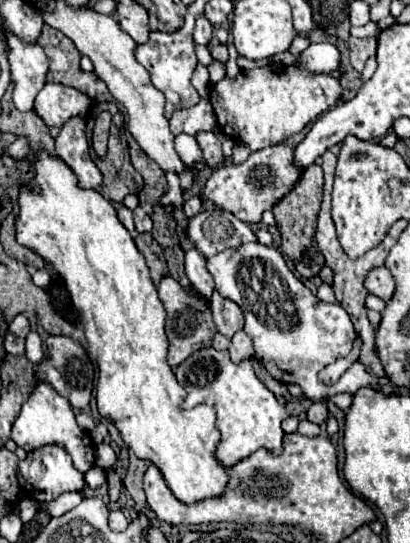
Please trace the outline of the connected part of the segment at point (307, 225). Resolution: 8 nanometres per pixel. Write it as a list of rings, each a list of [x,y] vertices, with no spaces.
[[[313,163],[303,169],[297,185],[273,207],[275,223],[281,233],[281,249],[293,259],[295,269],[307,279],[315,277],[323,267],[323,255],[315,245],[315,227],[317,227],[321,195],[323,195],[323,171],[321,171],[321,165]]]

